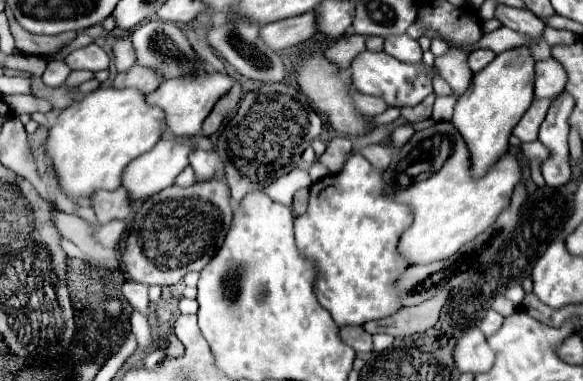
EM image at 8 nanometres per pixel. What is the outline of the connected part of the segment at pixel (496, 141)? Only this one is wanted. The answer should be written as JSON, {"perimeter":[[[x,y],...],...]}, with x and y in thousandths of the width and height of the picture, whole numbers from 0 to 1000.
{"perimeter":[[[906,123],[854,139],[844,165],[813,192],[803,239],[786,255],[775,323],[803,370],[810,402],[810,459],[830,459],[871,396],[871,365],[892,307],[916,260],[916,150]]]}

